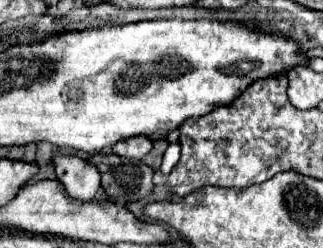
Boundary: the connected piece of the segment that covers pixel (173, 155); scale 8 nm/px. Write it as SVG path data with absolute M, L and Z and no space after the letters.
M178 143L169 144L161 164L160 171L169 174L174 166L178 163L181 156L181 147Z

